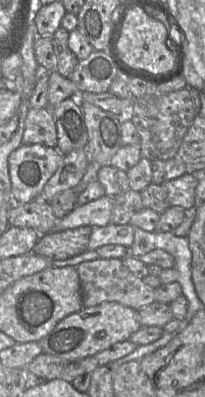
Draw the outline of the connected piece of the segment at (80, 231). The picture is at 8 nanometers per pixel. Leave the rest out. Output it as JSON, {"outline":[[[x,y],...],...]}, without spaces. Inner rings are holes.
{"outline":[[[91,226],[67,230],[53,229],[40,235],[32,252],[51,260],[66,260],[88,250],[91,233]]]}

